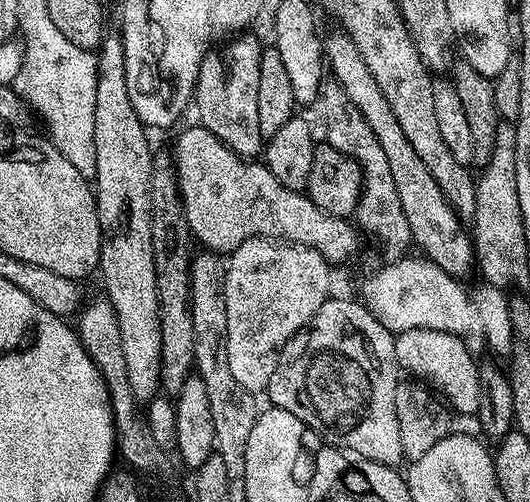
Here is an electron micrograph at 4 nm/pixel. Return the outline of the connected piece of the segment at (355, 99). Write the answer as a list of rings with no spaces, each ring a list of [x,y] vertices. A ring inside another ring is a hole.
[[[342,32],[326,35],[323,38],[323,57],[326,69],[335,77],[340,86],[343,98],[347,99],[357,113],[365,120],[377,138],[377,143],[385,152],[390,171],[393,172],[394,183],[400,196],[401,207],[409,220],[412,240],[422,257],[428,258],[454,278],[463,280],[475,266],[475,244],[468,227],[455,214],[455,210],[445,200],[443,193],[437,188],[433,176],[421,161],[421,156],[413,152],[413,144],[401,132],[401,124],[397,124],[397,116],[393,116],[393,108],[389,108],[389,100],[385,100],[385,92],[377,88],[377,80],[373,80],[373,72],[369,72],[365,60],[361,60],[361,52],[357,52],[357,44],[351,37]]]

